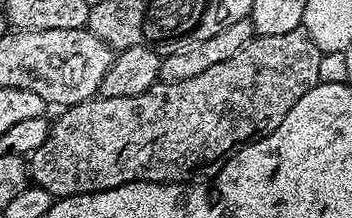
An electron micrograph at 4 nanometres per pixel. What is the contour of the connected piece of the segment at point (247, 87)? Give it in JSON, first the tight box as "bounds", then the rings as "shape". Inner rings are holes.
{"bounds":[29,28,321,199],"shape":[[[302,28],[285,31],[285,35],[269,35],[268,37],[255,35],[252,36],[248,45],[241,47],[241,51],[237,51],[237,55],[233,55],[233,59],[225,59],[225,63],[216,63],[213,67],[209,67],[209,71],[201,71],[201,75],[196,75],[193,79],[185,79],[181,83],[156,83],[149,91],[132,97],[96,95],[89,101],[68,105],[60,112],[63,114],[59,118],[54,118],[45,143],[41,143],[41,147],[37,147],[37,151],[29,154],[30,180],[34,184],[40,185],[45,191],[49,191],[52,198],[58,199],[81,195],[82,193],[104,193],[106,189],[116,189],[129,184],[130,181],[187,183],[192,179],[210,178],[213,170],[224,158],[242,149],[244,145],[272,133],[281,123],[281,119],[285,119],[285,115],[289,115],[291,108],[297,104],[297,99],[301,99],[301,95],[305,95],[305,91],[309,91],[315,85],[320,84],[319,60],[321,60],[319,48],[314,45]]]}

